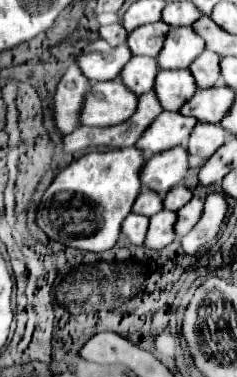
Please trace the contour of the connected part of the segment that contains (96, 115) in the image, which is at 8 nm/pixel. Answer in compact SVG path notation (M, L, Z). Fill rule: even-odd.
M119 79L93 83L79 111L79 123L97 127L119 125L133 115L135 105L137 95L125 89L125 85Z

